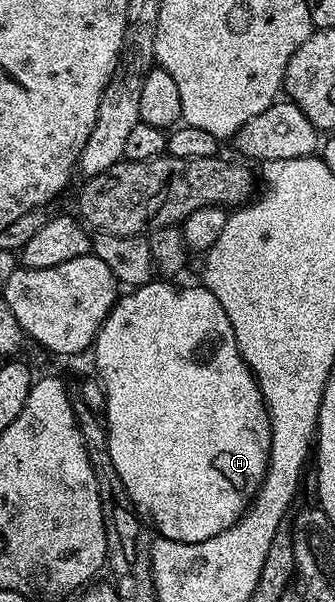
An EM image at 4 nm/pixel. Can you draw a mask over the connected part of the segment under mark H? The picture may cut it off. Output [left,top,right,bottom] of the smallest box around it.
[92,281,270,543]

